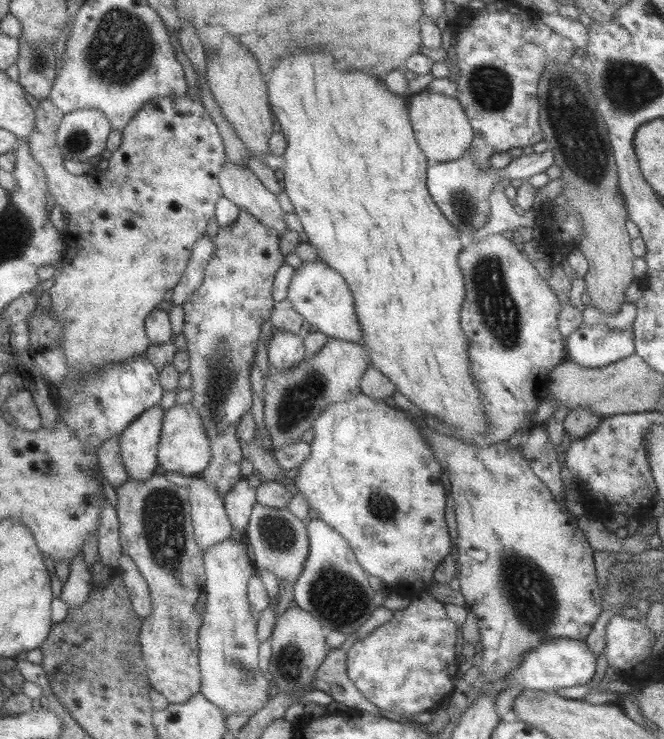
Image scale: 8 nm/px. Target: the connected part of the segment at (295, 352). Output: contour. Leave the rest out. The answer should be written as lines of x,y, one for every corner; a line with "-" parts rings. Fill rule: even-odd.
277,330
272,333
273,337
266,345
267,364
281,372
295,368
306,356
303,337

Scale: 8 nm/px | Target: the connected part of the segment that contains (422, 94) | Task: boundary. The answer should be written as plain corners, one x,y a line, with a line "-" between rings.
424,88
418,93
410,94
408,110
417,144
429,163
455,160
468,150
473,138
472,126
455,97

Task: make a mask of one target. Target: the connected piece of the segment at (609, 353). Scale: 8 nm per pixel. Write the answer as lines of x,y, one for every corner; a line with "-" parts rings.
582,323
564,342
565,360
589,368
602,367
633,353
632,325
614,332
607,326

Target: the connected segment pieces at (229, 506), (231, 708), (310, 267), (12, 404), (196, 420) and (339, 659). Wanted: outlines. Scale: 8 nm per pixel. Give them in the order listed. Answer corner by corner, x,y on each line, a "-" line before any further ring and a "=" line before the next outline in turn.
241,476
233,488
223,495
223,506
231,528
242,534
248,523
252,506
256,503
256,489
=
230,537
205,549
202,559
206,602
203,624
197,630
197,664
201,678
199,694
219,707
226,716
253,715
268,702
267,691
271,686
267,674
258,668
259,642
246,595
247,583
255,572
255,566
247,556
245,544
=
303,261
300,266
294,268
286,299
291,303
293,310
312,326
312,329
325,334
328,338
363,344
351,291
344,278
322,261
=
15,389
3,403
9,416
13,416
16,426
28,431
35,431
40,427
40,416
29,389
=
190,403
175,404
163,413
156,458
163,471
181,476
199,476
208,466
211,458
209,440
197,410
=
340,647
329,649
323,662
314,671
310,689
322,690
334,702
349,711
365,712
378,718
383,718
379,710
368,702
351,683
346,674
346,651

